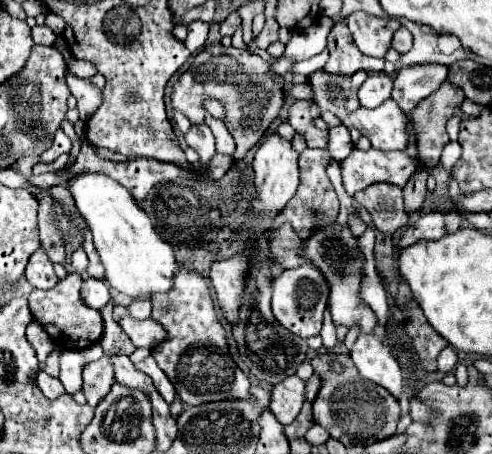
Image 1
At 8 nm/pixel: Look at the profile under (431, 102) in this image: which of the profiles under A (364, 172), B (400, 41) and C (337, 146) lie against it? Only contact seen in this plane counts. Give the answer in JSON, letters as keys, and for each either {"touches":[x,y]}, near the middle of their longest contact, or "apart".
{"A":{"touches":[413,172]},"B":"apart","C":"apart"}

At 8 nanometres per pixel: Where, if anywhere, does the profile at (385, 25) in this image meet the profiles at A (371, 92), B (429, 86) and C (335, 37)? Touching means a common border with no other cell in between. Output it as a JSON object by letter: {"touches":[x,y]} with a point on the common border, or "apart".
{"A":"apart","B":"apart","C":{"touches":[357,45]}}

